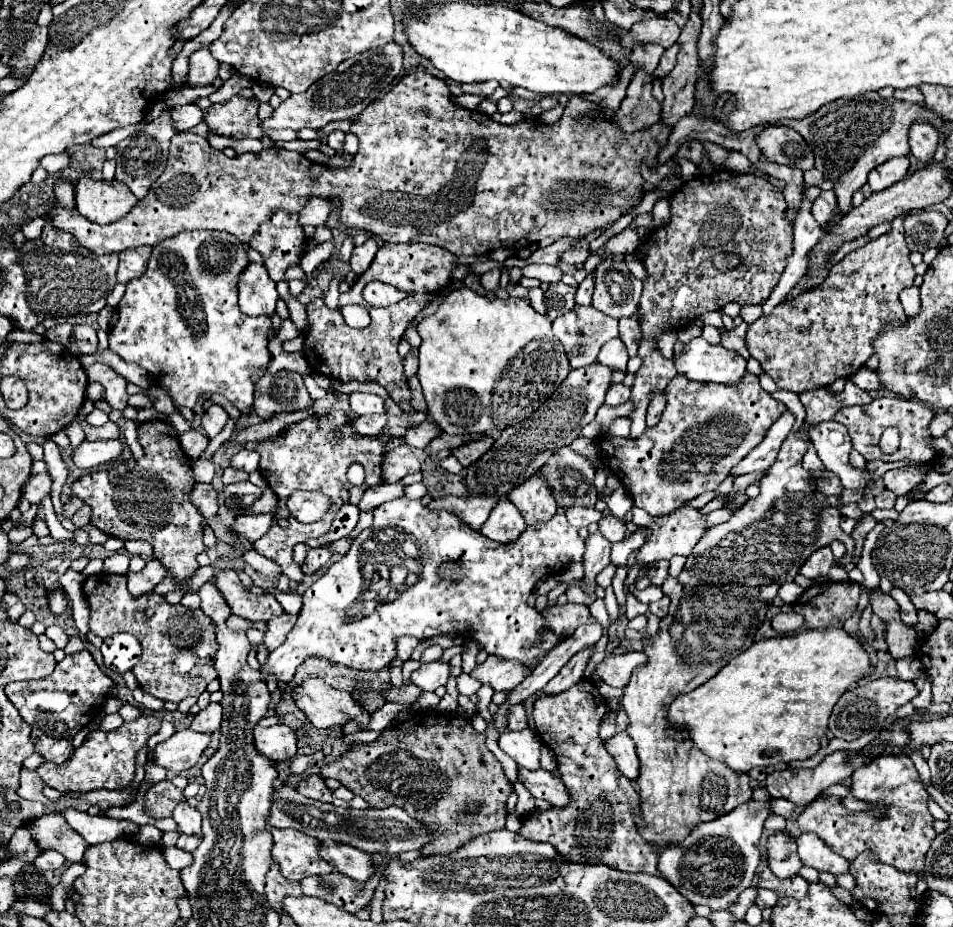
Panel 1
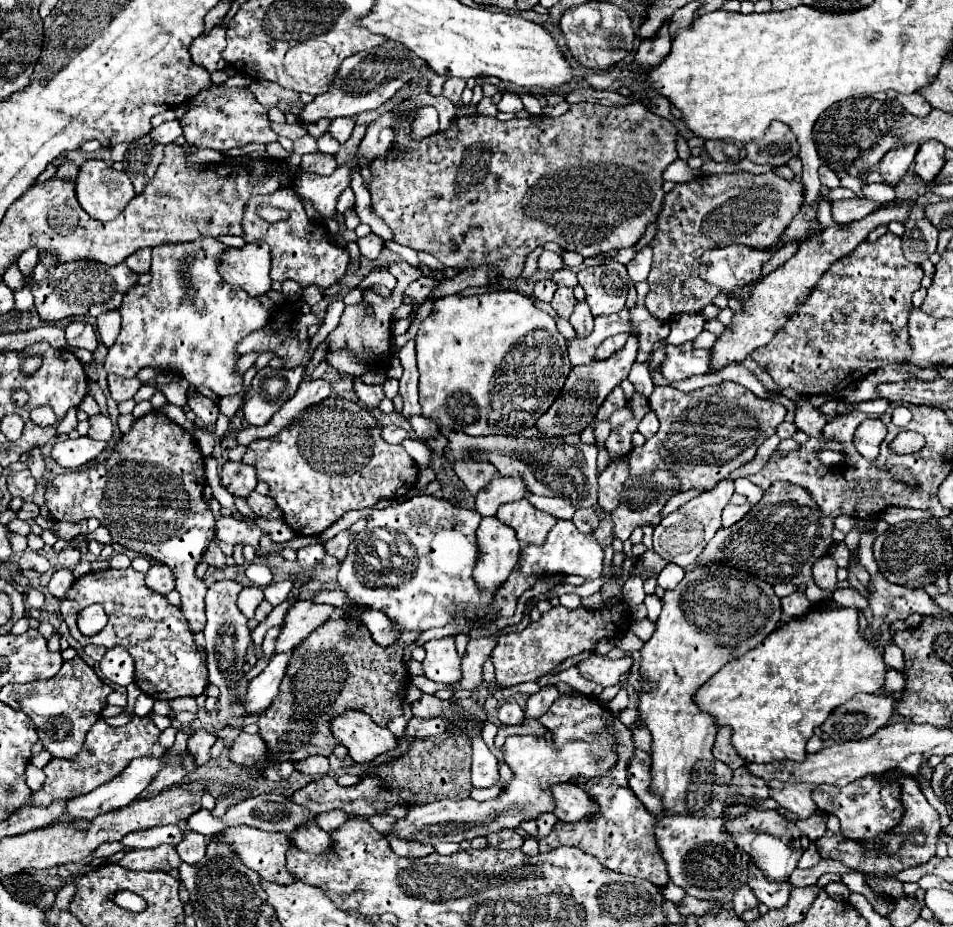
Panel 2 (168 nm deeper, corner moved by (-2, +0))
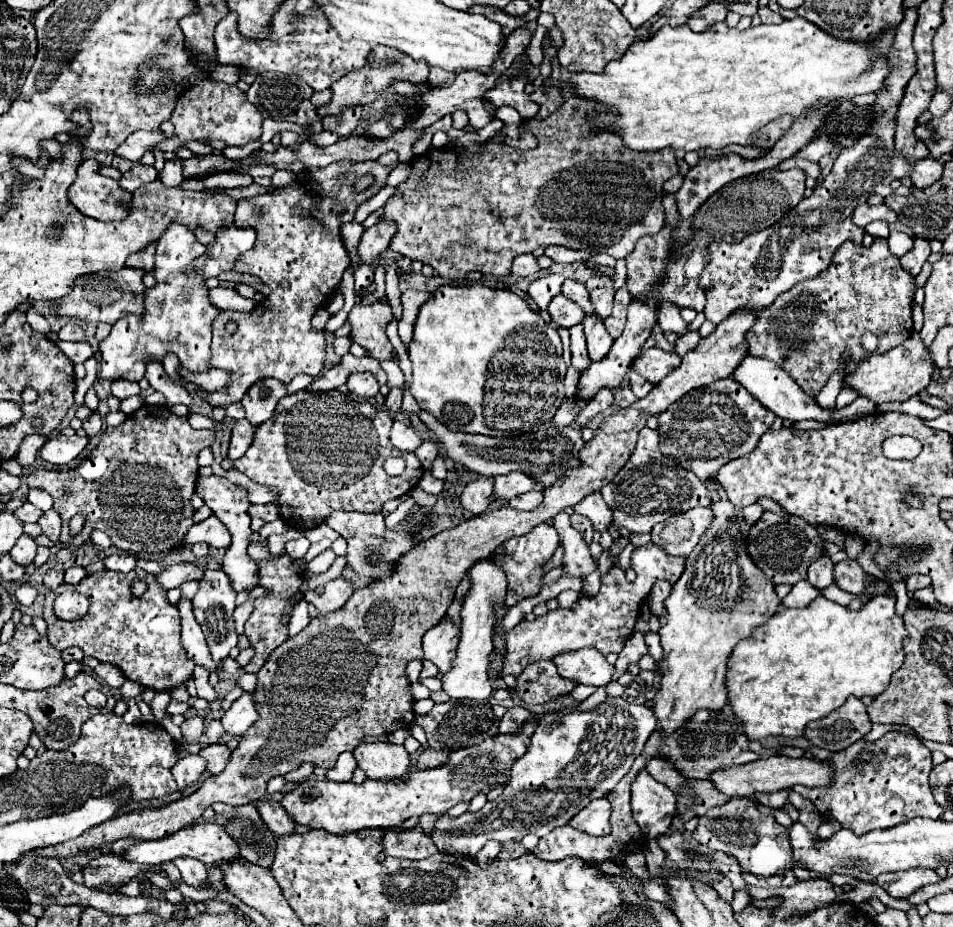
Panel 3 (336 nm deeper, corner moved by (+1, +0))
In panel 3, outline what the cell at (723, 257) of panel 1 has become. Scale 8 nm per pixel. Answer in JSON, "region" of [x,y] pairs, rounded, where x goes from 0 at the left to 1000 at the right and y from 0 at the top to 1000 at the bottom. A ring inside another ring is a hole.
{"region":[[[962,10],[950,12],[945,27],[941,29],[939,44],[931,59],[931,70],[935,79],[931,81],[931,90],[918,102],[918,111],[914,118],[918,122],[916,135],[897,152],[895,159],[889,159],[876,172],[872,187],[855,202],[855,208],[847,215],[841,215],[836,223],[832,223],[817,241],[784,254],[778,262],[748,262],[744,266],[746,279],[736,294],[733,310],[738,310],[742,318],[740,342],[754,351],[767,338],[784,333],[799,335],[807,331],[820,316],[828,314],[834,305],[851,301],[870,288],[874,273],[887,262],[895,260],[903,264],[908,247],[899,245],[893,238],[897,223],[910,217],[912,210],[933,210],[935,195],[948,193],[956,178],[948,167],[939,165],[939,131],[943,109],[948,107],[948,98],[954,85],[960,81],[960,55],[956,49],[958,31],[962,23]]]}

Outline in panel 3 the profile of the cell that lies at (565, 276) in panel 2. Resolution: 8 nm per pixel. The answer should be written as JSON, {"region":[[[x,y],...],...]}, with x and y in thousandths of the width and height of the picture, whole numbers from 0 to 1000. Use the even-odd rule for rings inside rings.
{"region":[[[595,301],[595,303],[591,305],[591,318],[593,318],[595,323],[599,323],[601,327],[605,327],[605,329],[614,335],[614,340],[626,340],[622,327],[618,325],[618,318],[616,318],[616,312],[614,312],[612,305],[608,305],[608,303],[603,303],[603,301]]]}

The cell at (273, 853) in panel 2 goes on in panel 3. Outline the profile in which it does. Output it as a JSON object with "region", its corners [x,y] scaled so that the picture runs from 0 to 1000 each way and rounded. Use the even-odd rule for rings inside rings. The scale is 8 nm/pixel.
{"region":[[[207,888],[207,890],[198,890],[194,894],[188,894],[182,901],[175,901],[171,905],[163,905],[163,907],[148,907],[137,912],[135,916],[131,916],[127,920],[129,927],[148,931],[148,933],[169,933],[173,929],[182,929],[186,924],[203,924],[213,929],[215,933],[226,933],[232,927],[247,927],[251,924],[251,918],[247,918],[247,907],[234,896],[232,890],[226,888]]]}

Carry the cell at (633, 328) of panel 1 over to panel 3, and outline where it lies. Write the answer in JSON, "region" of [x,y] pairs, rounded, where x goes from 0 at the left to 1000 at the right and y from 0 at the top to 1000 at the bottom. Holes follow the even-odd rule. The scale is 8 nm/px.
{"region":[[[687,353],[685,355],[685,359],[683,359],[683,364],[677,368],[677,372],[675,372],[677,376],[683,376],[683,374],[692,374],[692,376],[696,376],[696,379],[700,379],[700,381],[708,381],[708,376],[706,376],[706,372],[696,364],[696,357],[694,357],[694,353]]]}

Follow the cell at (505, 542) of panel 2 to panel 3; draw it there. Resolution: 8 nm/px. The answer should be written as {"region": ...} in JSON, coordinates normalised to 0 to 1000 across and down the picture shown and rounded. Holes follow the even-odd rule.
{"region":[[[507,603],[498,607],[492,616],[494,622],[494,635],[488,644],[486,657],[484,657],[484,691],[477,704],[477,711],[473,713],[473,722],[463,730],[465,735],[465,745],[473,754],[498,754],[498,756],[509,756],[517,741],[511,732],[511,720],[513,720],[513,704],[517,702],[515,694],[515,683],[517,683],[517,653],[524,650],[528,653],[528,642],[530,642],[530,620],[515,607],[513,603]]]}

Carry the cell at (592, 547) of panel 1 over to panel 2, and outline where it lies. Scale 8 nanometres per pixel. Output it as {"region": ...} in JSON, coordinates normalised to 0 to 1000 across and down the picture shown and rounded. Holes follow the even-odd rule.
{"region":[[[632,556],[630,566],[627,566],[627,571],[625,571],[621,577],[627,581],[627,586],[630,586],[634,592],[636,592],[638,588],[642,588],[644,577],[642,577],[642,560],[640,560],[640,556]]]}

